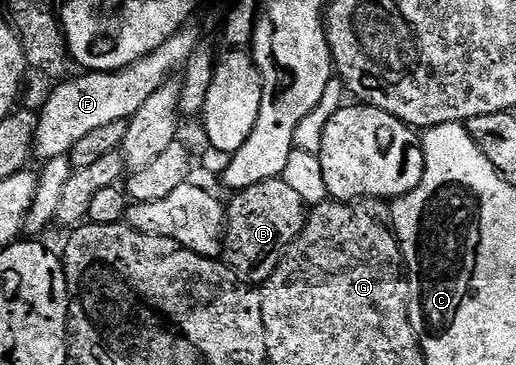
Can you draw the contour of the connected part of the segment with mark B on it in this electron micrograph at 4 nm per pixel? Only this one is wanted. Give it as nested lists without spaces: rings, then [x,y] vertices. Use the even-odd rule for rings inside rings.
[[[283,177],[262,180],[262,184],[254,184],[245,190],[237,190],[231,195],[232,203],[226,206],[226,225],[224,227],[224,240],[222,243],[222,258],[232,267],[234,273],[240,275],[249,284],[263,284],[278,268],[282,256],[288,246],[300,235],[306,217],[306,203],[290,184],[286,184]]]

